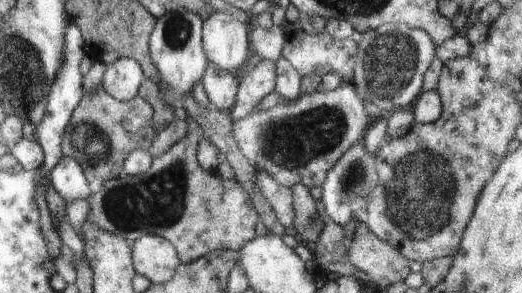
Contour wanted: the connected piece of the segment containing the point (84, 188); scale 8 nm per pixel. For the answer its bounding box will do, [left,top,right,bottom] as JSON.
[49,156,91,203]

